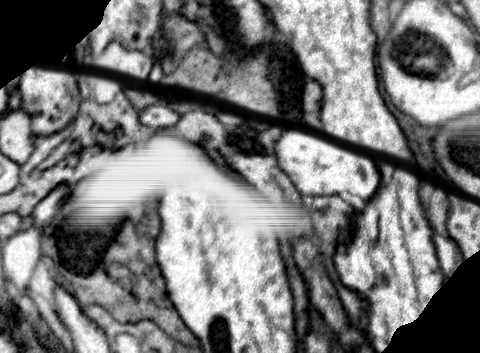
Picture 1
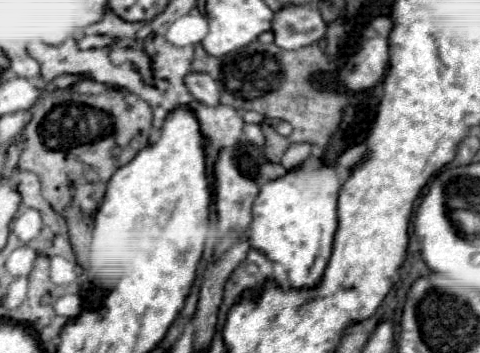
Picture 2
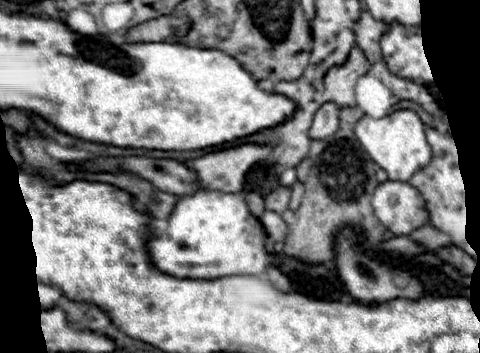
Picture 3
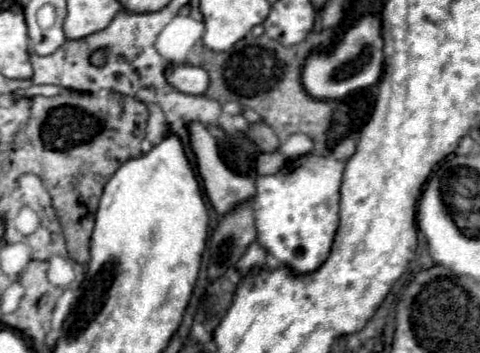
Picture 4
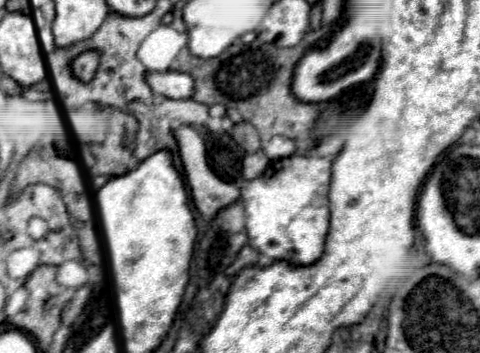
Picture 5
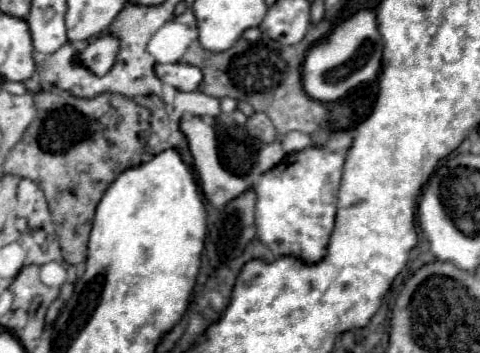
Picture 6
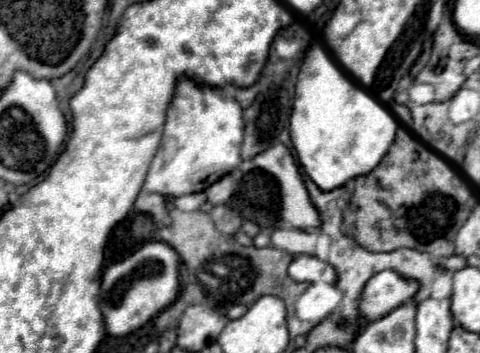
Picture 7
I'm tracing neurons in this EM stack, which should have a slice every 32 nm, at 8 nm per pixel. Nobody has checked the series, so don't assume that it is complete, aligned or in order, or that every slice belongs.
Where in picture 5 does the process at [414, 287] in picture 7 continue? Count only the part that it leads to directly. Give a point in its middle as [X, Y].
[86, 66]

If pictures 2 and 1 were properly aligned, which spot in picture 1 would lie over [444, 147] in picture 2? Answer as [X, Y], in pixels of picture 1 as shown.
[362, 29]

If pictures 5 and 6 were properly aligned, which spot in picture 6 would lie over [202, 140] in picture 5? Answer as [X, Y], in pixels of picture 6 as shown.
[216, 135]

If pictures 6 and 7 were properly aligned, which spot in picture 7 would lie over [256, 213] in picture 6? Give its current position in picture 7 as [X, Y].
[243, 132]

